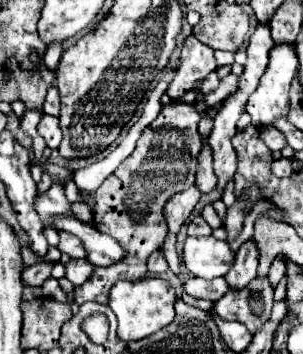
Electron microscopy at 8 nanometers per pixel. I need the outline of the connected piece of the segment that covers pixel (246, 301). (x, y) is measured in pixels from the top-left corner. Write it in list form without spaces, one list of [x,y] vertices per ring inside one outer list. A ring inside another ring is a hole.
[[[255,278],[247,288],[243,288],[243,292],[229,290],[227,296],[213,304],[211,314],[217,314],[221,320],[237,320],[255,332],[271,316],[271,306],[273,288],[269,280]]]

